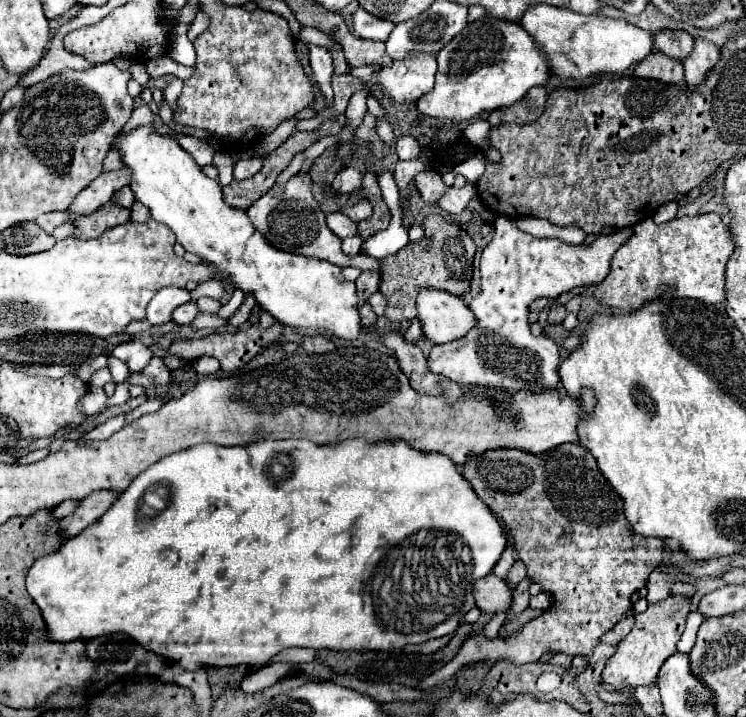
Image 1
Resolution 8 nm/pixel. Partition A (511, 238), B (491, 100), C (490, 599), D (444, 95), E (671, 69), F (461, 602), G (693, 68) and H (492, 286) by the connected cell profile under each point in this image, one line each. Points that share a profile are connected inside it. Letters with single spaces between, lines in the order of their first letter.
A H
B D
C
E
F
G

